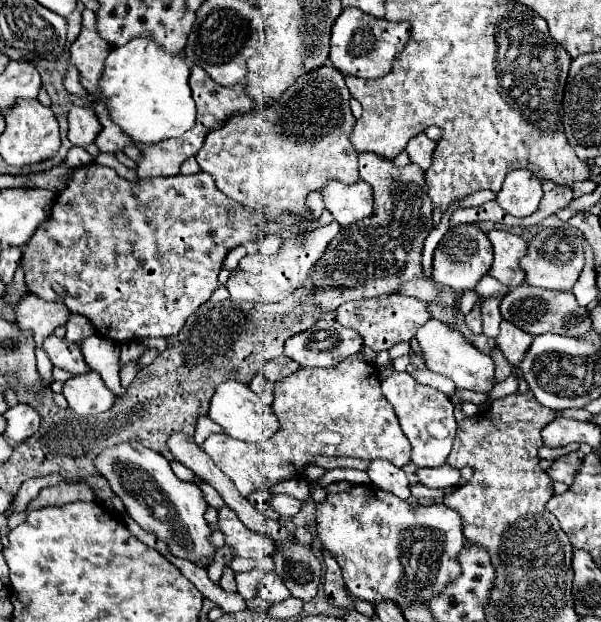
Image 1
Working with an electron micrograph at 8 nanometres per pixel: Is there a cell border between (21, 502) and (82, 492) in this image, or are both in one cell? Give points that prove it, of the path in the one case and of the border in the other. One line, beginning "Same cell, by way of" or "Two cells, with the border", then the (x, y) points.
Two cells, with the border (26, 512), (28, 504), (33, 499), (36, 499), (43, 489), (62, 485), (66, 482)

